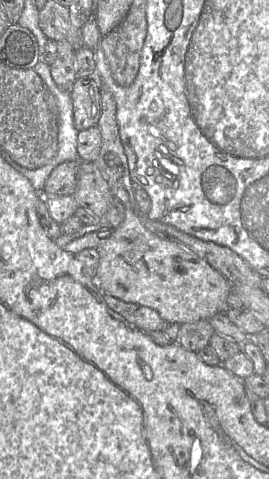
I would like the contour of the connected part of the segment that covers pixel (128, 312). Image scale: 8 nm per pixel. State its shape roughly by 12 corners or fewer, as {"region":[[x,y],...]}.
{"region":[[104,295],[108,307],[144,332],[167,324],[152,308]]}

